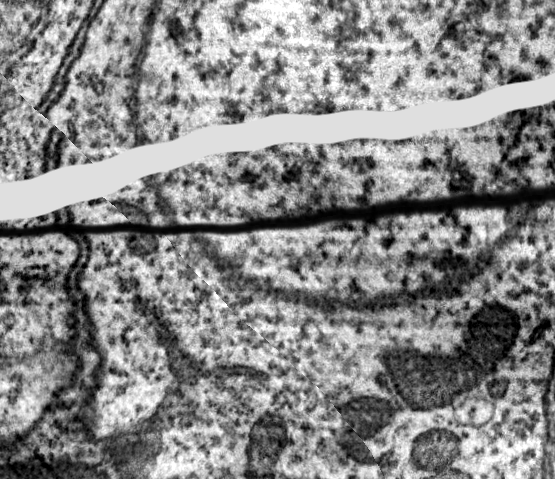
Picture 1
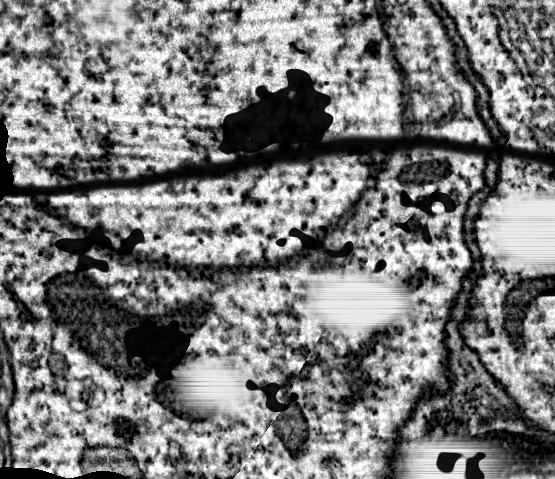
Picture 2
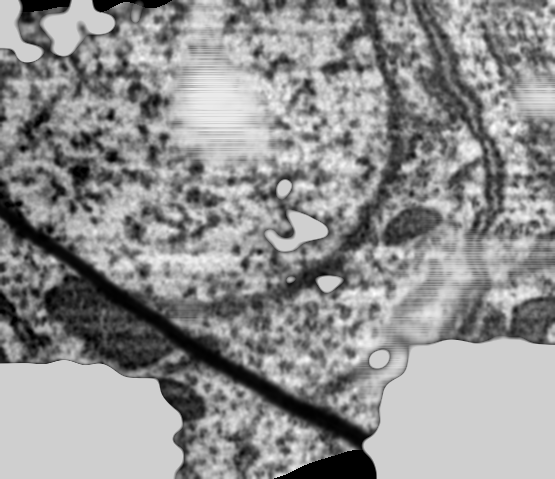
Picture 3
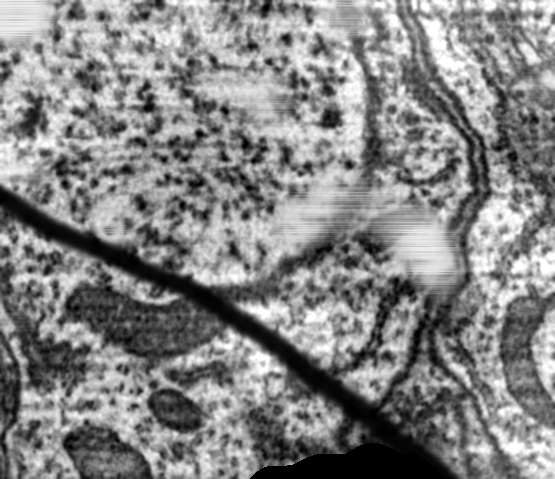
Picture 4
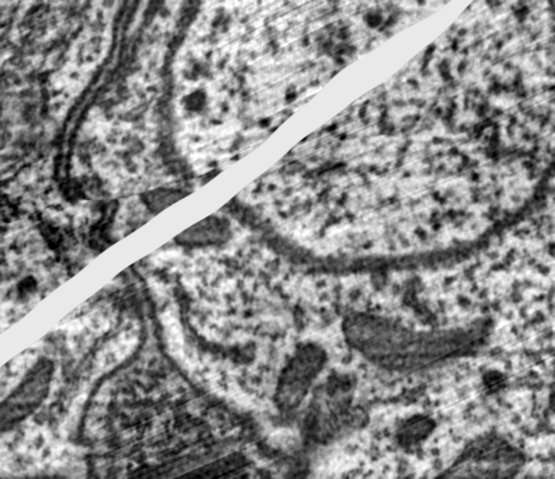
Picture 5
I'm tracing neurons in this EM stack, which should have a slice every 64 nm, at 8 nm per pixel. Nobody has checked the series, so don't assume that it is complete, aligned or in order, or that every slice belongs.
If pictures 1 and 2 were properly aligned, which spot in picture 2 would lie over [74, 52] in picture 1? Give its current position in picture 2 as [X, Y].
[476, 68]

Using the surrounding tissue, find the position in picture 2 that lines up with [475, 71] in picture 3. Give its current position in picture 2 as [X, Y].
[476, 60]

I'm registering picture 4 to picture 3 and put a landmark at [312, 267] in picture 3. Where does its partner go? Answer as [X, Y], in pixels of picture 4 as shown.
[298, 268]

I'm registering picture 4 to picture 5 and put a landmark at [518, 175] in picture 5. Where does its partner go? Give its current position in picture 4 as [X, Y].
[38, 193]

